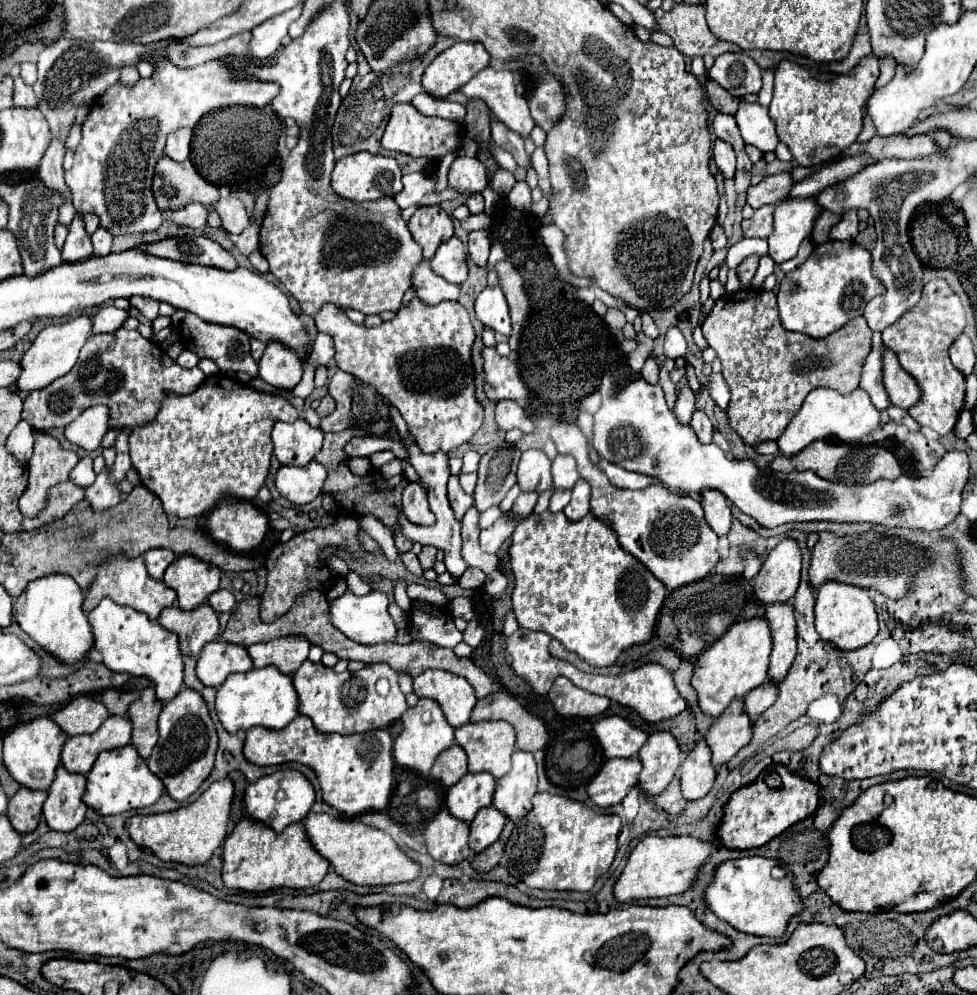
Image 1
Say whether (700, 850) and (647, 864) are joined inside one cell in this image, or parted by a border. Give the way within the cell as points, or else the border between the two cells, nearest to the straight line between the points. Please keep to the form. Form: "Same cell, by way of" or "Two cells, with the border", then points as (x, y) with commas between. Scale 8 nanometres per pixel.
Same cell, by way of (673, 855)

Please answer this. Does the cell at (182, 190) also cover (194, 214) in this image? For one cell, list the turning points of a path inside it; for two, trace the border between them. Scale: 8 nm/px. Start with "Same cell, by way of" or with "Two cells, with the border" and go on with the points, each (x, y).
Two cells, with the border (167, 213), (187, 208), (187, 205), (190, 204), (201, 204), (205, 207), (208, 207), (209, 209)

